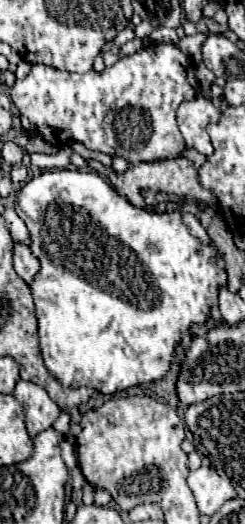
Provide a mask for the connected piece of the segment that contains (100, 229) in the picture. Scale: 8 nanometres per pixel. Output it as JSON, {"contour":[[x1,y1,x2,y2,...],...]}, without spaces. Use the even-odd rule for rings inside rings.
{"contour":[[52,170,44,172,38,178,32,178,20,192,16,194,16,212,26,222,32,238,30,250,40,260,40,272,30,284,34,306,36,306,36,318,38,318,38,334,40,334,40,350,46,368,64,384,70,388,80,386,92,386,94,390,102,394,114,394,128,390,132,386,158,382,166,376,174,362,176,346,182,342,182,338,188,334,192,326,202,326,210,318,210,308,218,306,218,292,226,286,228,276,226,270,222,270,218,264,212,262,216,258,214,244,202,244,182,222,180,212,148,212,146,208,132,206,126,198,122,198,104,178,100,178,96,172,72,172,72,170]]}

